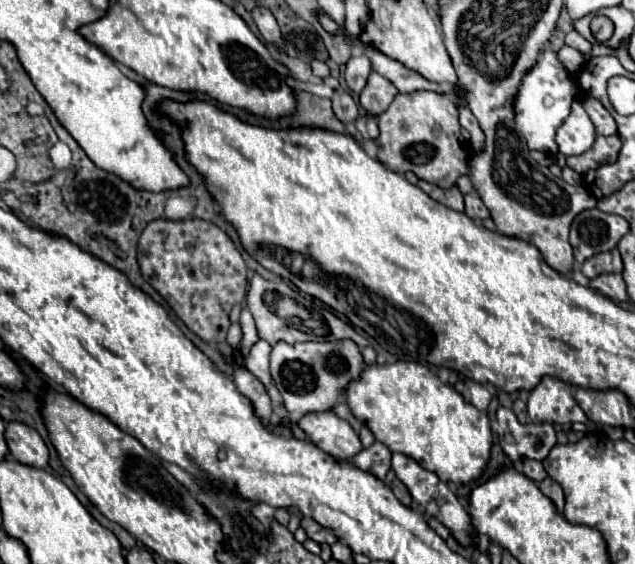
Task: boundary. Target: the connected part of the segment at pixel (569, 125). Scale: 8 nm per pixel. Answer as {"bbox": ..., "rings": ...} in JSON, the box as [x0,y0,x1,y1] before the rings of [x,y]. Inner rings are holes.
{"bbox":[556,100,596,156],"rings":[[[578,100],[572,102],[570,116],[564,120],[564,124],[556,130],[556,144],[558,150],[564,156],[584,154],[594,144],[596,130],[590,122],[586,110],[582,110],[582,104]]]}

